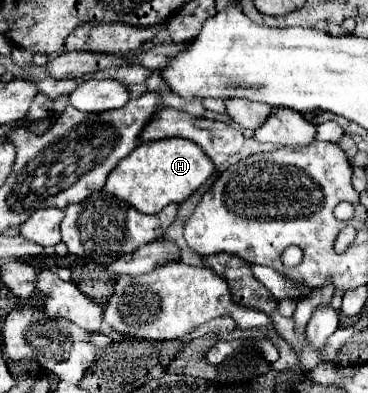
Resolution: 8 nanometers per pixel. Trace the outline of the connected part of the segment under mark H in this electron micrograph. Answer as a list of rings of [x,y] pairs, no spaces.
[[[187,139],[151,141],[151,145],[137,145],[119,165],[109,173],[105,191],[127,201],[141,213],[159,213],[169,203],[183,203],[191,197],[211,175],[215,165],[209,155]]]

